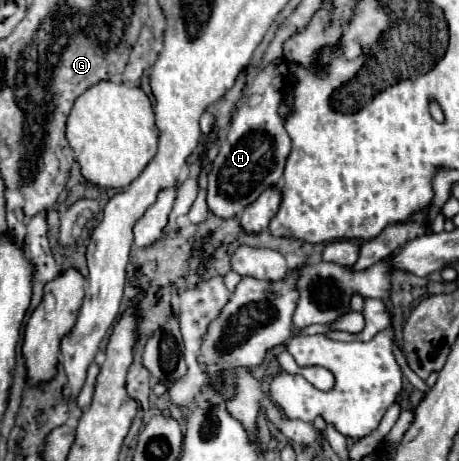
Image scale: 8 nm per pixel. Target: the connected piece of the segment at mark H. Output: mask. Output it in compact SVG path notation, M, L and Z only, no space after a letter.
M275 59L263 67L245 89L245 101L233 115L227 137L219 147L217 159L213 161L213 171L209 173L207 205L217 217L237 217L239 211L251 205L267 187L275 187L283 177L285 161L291 151L291 139L279 113L285 95L285 75L285 61Z

